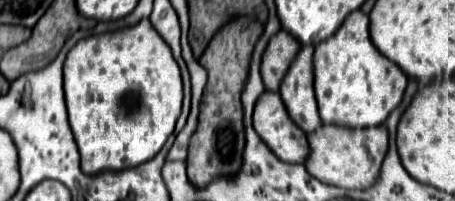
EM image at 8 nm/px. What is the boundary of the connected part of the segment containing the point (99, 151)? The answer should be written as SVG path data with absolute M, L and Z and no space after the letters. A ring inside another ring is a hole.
M148 20L138 22L132 28L124 28L112 34L102 34L102 36L90 36L86 40L80 40L66 56L64 62L64 94L66 94L66 106L68 106L68 116L70 116L70 128L74 132L78 150L80 150L80 158L82 158L82 172L88 176L98 176L102 172L120 172L126 168L136 168L148 160L152 160L160 148L166 144L168 136L174 132L176 120L180 118L182 112L182 80L180 80L180 68L176 64L176 60L172 58L172 52L168 50L168 44L160 38L160 34L156 34L156 30L152 30L152 24Z

